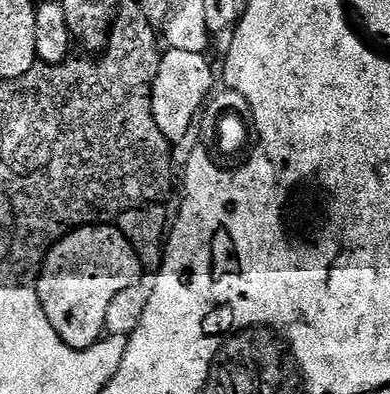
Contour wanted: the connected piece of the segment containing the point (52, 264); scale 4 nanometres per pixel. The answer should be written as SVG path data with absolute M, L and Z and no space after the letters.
M88 225L78 227L53 244L51 251L45 257L43 268L39 271L37 290L39 300L45 309L45 317L49 317L49 325L73 349L83 351L104 338L105 312L109 310L109 301L121 293L121 289L129 289L140 282L144 270L137 261L137 253L133 253L133 245L125 241L125 237L115 225Z

